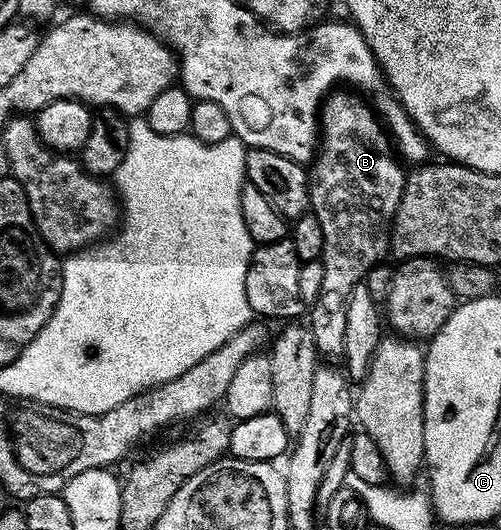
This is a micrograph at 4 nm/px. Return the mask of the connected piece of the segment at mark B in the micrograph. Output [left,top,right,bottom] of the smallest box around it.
[309,91,405,358]

